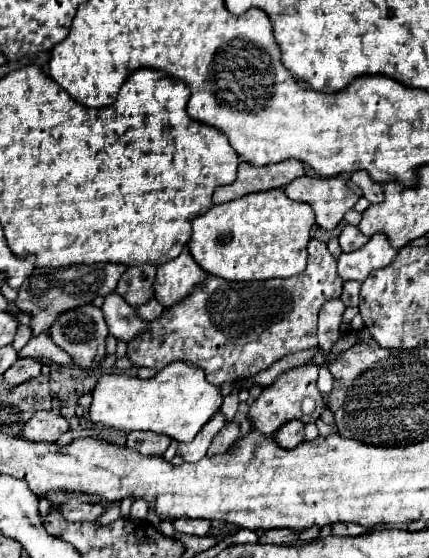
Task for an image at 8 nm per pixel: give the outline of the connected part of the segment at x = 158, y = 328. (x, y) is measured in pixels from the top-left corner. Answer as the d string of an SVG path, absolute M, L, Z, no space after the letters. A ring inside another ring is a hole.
M312 239L308 243L308 267L300 275L288 279L266 279L250 283L230 283L226 279L208 275L208 279L202 285L198 285L192 291L192 295L188 295L178 305L166 309L160 319L150 321L148 333L128 343L128 357L136 367L152 369L164 369L174 361L196 365L206 373L206 379L212 385L222 385L226 381L242 381L268 369L272 363L276 363L288 353L318 347L318 311L326 301L340 297L342 285L344 281L336 273L336 259L330 255L326 243Z

